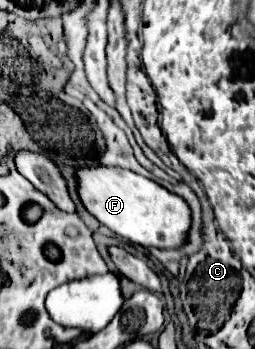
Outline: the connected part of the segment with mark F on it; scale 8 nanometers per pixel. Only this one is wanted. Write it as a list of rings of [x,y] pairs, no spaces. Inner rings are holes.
[[[81,168],[77,172],[79,198],[85,208],[117,236],[145,248],[181,248],[191,228],[189,204],[157,182],[121,168]]]

